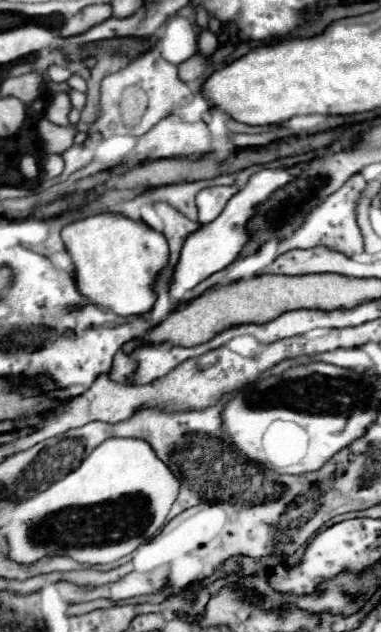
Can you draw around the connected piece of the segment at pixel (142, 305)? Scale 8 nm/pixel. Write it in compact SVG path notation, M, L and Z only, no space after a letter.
M95 215L69 223L61 231L61 239L75 263L79 293L87 301L123 317L145 315L153 309L155 279L169 263L169 245L163 233L123 215Z

